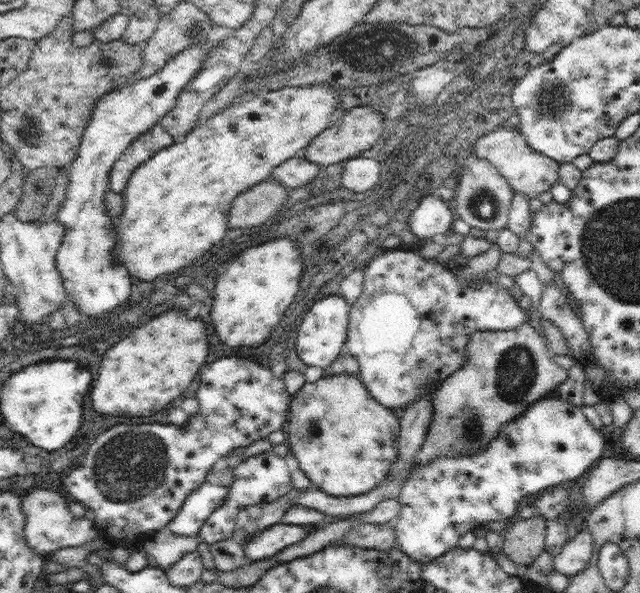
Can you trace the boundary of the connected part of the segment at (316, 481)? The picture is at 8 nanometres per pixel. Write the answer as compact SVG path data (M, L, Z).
M344 372L343 374L331 375L331 377L323 377L316 383L305 383L298 393L291 396L289 409L289 423L285 425L284 428L286 432L286 445L290 448L290 452L292 452L299 462L300 469L312 482L312 486L323 490L329 495L335 497L345 497L366 494L368 491L375 489L375 487L380 484L386 483L388 480L389 470L399 455L399 451L397 451L395 444L397 444L397 438L399 438L400 418L394 411L384 407L381 403L378 403L373 396L369 395L369 391L365 389L365 385L361 383L356 374Z

